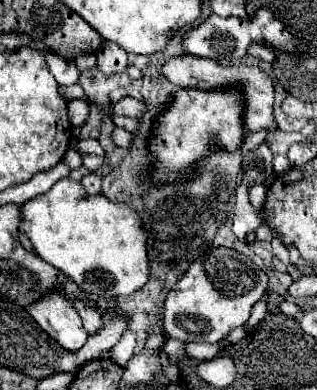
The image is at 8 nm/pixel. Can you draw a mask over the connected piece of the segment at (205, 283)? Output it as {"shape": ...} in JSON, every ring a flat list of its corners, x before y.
{"shape":[[213,248,203,258,195,260,183,278,169,290,165,304,163,304,163,326,171,338,181,342,219,342,223,340,233,328,245,326,249,320,253,304,265,294,267,288,267,274,257,270,253,262,237,250,229,248]]}

